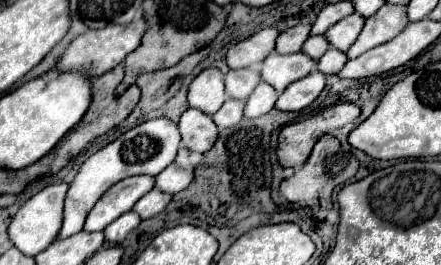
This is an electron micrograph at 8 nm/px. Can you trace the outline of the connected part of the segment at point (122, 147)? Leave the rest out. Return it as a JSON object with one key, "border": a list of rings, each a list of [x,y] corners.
{"border":[[[167,117],[149,119],[127,133],[123,133],[119,139],[91,155],[79,169],[77,177],[73,179],[69,193],[67,193],[67,205],[65,205],[65,219],[59,237],[69,237],[73,233],[79,233],[83,229],[87,213],[93,209],[93,205],[99,201],[99,197],[117,181],[131,177],[131,175],[159,175],[165,167],[171,165],[171,161],[177,155],[181,143],[181,135],[177,129],[177,123],[173,123]]]}

